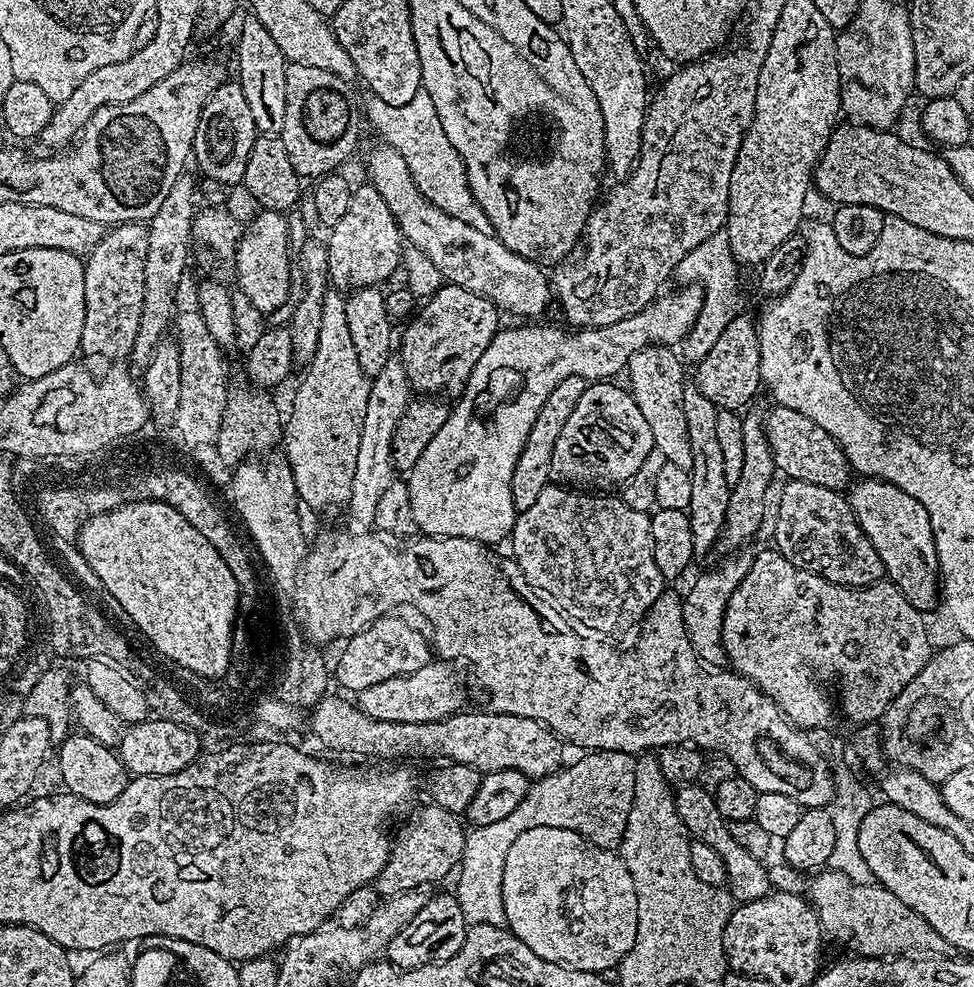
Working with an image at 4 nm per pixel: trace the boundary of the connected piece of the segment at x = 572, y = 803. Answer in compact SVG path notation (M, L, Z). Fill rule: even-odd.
M592 750L585 756L588 757L586 757L585 760L578 761L573 768L564 766L561 767L559 772L552 773L551 776L539 777L539 779L529 787L526 798L522 802L522 806L518 806L518 810L514 810L514 814L510 814L507 818L501 818L498 822L490 822L490 826L486 826L485 828L473 827L471 831L467 833L464 841L464 859L461 860L458 865L458 875L455 877L455 880L457 879L456 889L454 889L454 895L456 899L460 901L460 905L462 906L462 914L464 915L465 921L471 922L472 924L493 924L499 928L505 927L507 916L506 906L504 905L504 899L502 898L502 878L504 877L503 860L506 858L506 854L510 854L510 846L515 842L515 839L526 830L534 830L539 826L539 824L542 826L558 826L562 830L574 830L575 832L581 832L581 834L588 837L593 844L597 844L600 848L610 848L613 850L619 849L620 839L624 836L628 815L630 814L632 803L635 798L634 784L636 782L636 760L631 752L602 752L599 750Z

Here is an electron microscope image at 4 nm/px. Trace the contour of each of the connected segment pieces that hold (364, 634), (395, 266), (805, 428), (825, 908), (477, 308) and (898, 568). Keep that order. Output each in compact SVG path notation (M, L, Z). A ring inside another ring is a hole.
M396 614L380 617L370 627L364 628L359 636L351 637L347 644L348 649L341 654L336 666L334 664L334 680L342 687L349 688L352 694L359 694L370 686L378 686L388 678L408 676L422 670L433 659L429 637L427 640L414 625L399 620Z
M364 182L361 188L355 189L350 210L346 214L346 218L342 218L339 224L335 225L334 232L340 239L340 268L344 271L345 278L353 284L351 286L353 289L359 290L383 285L383 280L390 279L401 267L402 233L400 227L382 194L370 182Z
M777 407L777 412L766 420L766 440L774 449L778 468L792 480L805 480L818 486L839 489L840 479L850 472L845 449L841 443L814 420L796 409Z
M820 870L810 880L810 903L825 933L840 944L849 944L853 953L862 956L896 958L901 954L923 953L920 952L923 948L944 948L946 944L926 918L910 910L898 894L876 882L860 883L844 873Z
M445 283L425 304L428 305L413 318L412 325L402 332L402 340L404 336L404 368L408 371L409 378L413 380L411 383L417 389L420 387L422 391L428 392L424 394L459 393L467 384L474 368L478 366L478 360L482 358L486 346L490 346L492 339L500 331L502 327L501 309L497 308L494 302L450 283Z
M864 478L860 481L861 484L850 492L852 508L862 530L882 558L887 579L901 588L917 606L925 606L935 596L937 599L938 585L942 580L940 555L936 549L932 516L924 508L924 503L883 479Z

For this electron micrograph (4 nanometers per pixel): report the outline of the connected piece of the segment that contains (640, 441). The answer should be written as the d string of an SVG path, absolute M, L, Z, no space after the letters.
M596 382L591 385L586 402L581 402L570 416L556 443L554 468L573 485L597 484L597 489L604 490L607 484L627 484L655 448L650 422L646 422L631 391L624 386L619 388L616 382Z

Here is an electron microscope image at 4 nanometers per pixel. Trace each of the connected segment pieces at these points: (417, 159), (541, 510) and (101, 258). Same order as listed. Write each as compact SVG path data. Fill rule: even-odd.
M422 90L406 106L384 110L380 116L380 128L384 131L383 139L403 154L411 165L420 188L438 207L456 218L462 218L467 224L473 224L476 228L489 227L489 216L477 203L470 187L465 161L446 131L436 108L436 101L427 91Z
M549 486L542 490L542 494L538 496L529 508L523 509L519 513L518 519L514 527L512 527L512 535L510 537L511 555L514 557L520 569L526 574L526 578L534 587L536 587L545 597L551 598L558 605L561 612L568 617L569 620L577 625L583 626L585 629L591 630L596 634L604 634L600 632L608 632L623 616L641 616L647 617L651 613L652 607L658 602L658 598L666 591L666 581L662 570L658 568L658 562L654 560L654 538L652 537L652 517L649 513L642 510L634 510L630 506L626 506L623 498L616 500L612 496L604 496L608 494L596 494L600 496L587 496L587 491L577 490L572 486L564 486L568 488L555 488Z
M143 223L122 224L109 232L86 257L86 322L80 343L92 352L116 356L123 348L131 349L144 321L149 229Z

